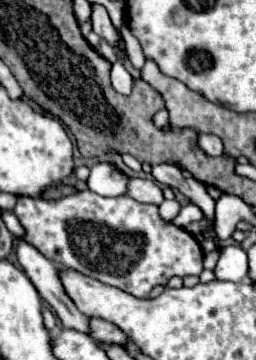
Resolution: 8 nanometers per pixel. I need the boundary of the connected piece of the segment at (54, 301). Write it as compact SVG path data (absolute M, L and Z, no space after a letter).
M19 238L17 242L17 260L37 292L43 296L43 300L55 310L59 320L63 322L65 328L73 328L77 332L87 332L87 316L83 316L73 300L67 296L61 278L59 278L59 268L45 258L35 246Z

